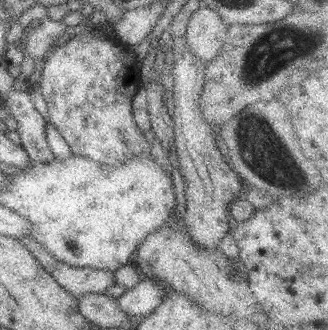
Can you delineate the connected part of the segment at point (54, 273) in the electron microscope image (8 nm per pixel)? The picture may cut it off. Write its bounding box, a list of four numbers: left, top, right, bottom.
[16,237,114,298]

